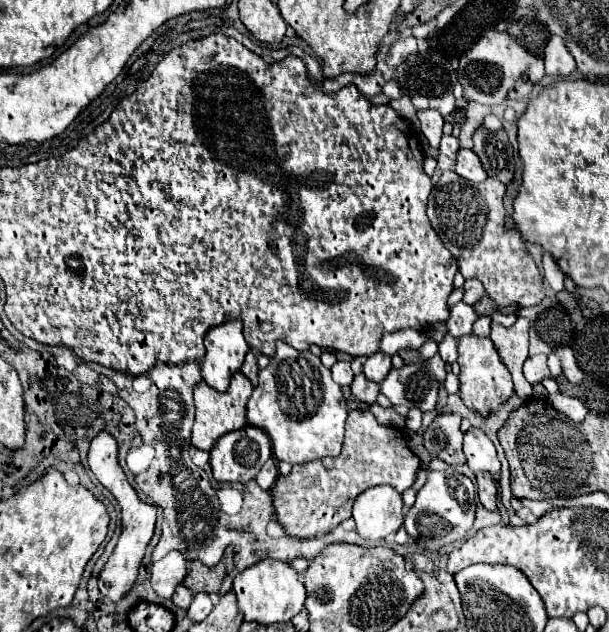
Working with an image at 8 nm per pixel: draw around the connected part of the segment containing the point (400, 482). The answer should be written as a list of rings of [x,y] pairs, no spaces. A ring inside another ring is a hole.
[[[355,409],[345,423],[341,455],[293,465],[287,477],[279,475],[271,489],[277,521],[295,539],[321,537],[351,517],[353,501],[369,487],[391,485],[403,493],[413,485],[419,465],[419,457],[409,449],[399,429],[379,425],[369,409]]]

